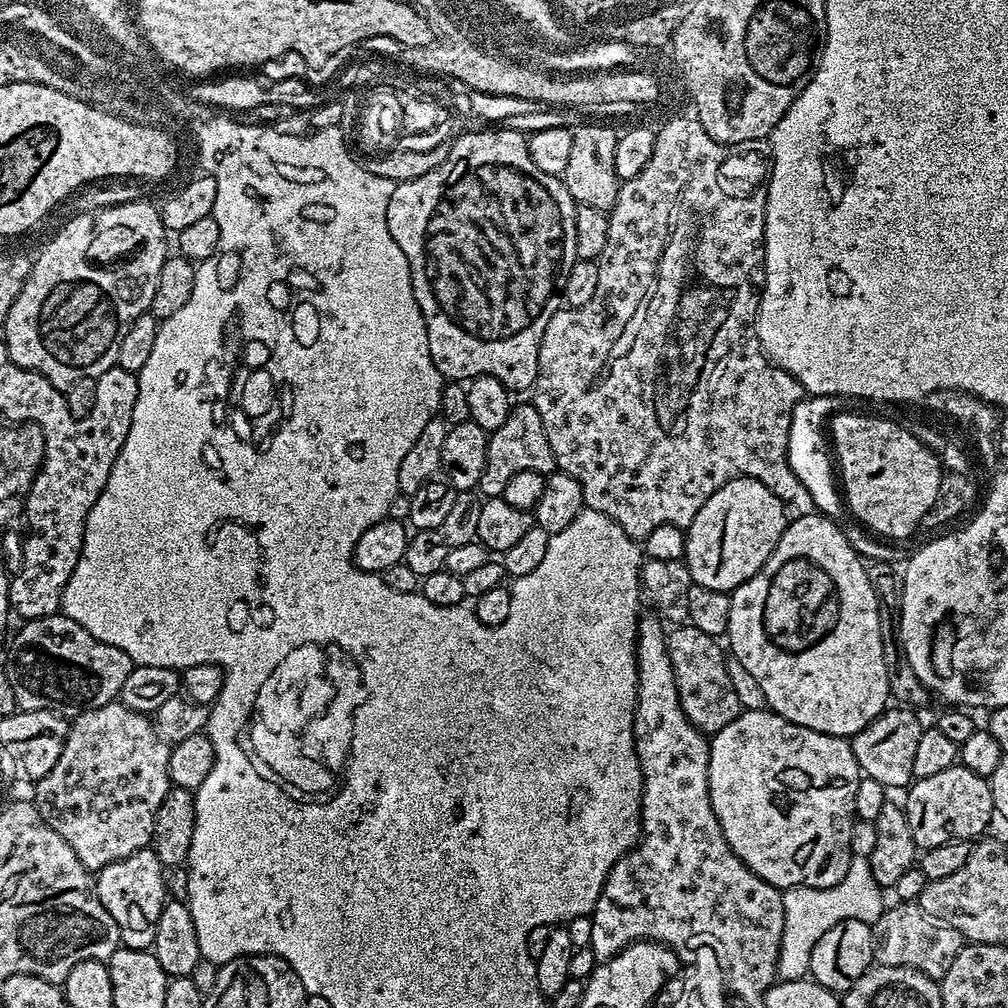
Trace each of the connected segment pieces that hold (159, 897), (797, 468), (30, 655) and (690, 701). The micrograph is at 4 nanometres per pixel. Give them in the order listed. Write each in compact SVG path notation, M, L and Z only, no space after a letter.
M149 846L118 862L107 864L95 873L96 896L102 902L102 906L106 906L106 914L114 918L123 947L151 949L158 918L166 903L164 872L165 865L160 863L156 852Z
M808 396L800 400L791 416L790 439L787 443L787 458L790 461L790 468L798 478L800 486L812 496L815 509L829 518L839 517L838 514L840 510L843 511L844 506L835 480L826 421L832 415L842 412L847 404L848 400L845 396Z
M61 615L53 619L34 618L25 620L19 625L16 637L12 640L12 645L8 648L8 657L2 660L2 667L10 678L10 686L14 690L17 709L21 712L56 712L65 718L75 718L81 712L106 706L113 703L119 697L122 684L133 670L132 659L118 646L110 646L94 634L82 630L74 618Z
M690 623L684 628L676 628L667 633L670 666L674 674L674 682L678 690L678 698L686 718L694 727L705 734L714 734L722 730L742 709L738 702L738 694L734 694L734 686L730 686L728 660L723 647L719 648L717 637L702 634Z

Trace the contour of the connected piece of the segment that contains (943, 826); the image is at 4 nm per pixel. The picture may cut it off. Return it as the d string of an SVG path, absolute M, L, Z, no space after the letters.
M953 766L934 774L931 778L922 778L907 789L908 801L903 801L902 807L906 818L910 822L910 834L914 834L914 842L917 849L933 848L942 846L951 840L972 840L985 835L988 823L994 820L992 806L992 791L985 777L971 772L963 766Z

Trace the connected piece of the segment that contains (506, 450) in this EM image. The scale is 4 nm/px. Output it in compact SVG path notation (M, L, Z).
M530 402L517 403L506 418L506 422L502 422L502 426L498 426L498 430L489 435L486 470L482 474L478 488L485 497L500 498L506 490L506 482L510 482L514 474L519 472L547 474L554 471L557 471L556 459L550 450L550 442L546 438L546 426L542 426L538 410Z

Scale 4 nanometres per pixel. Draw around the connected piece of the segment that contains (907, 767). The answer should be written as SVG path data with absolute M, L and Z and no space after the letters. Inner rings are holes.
M888 706L878 718L874 718L850 743L854 758L861 773L874 782L882 782L885 790L892 788L907 789L913 783L914 754L918 747L918 738L922 738L925 725L915 711L907 706Z

